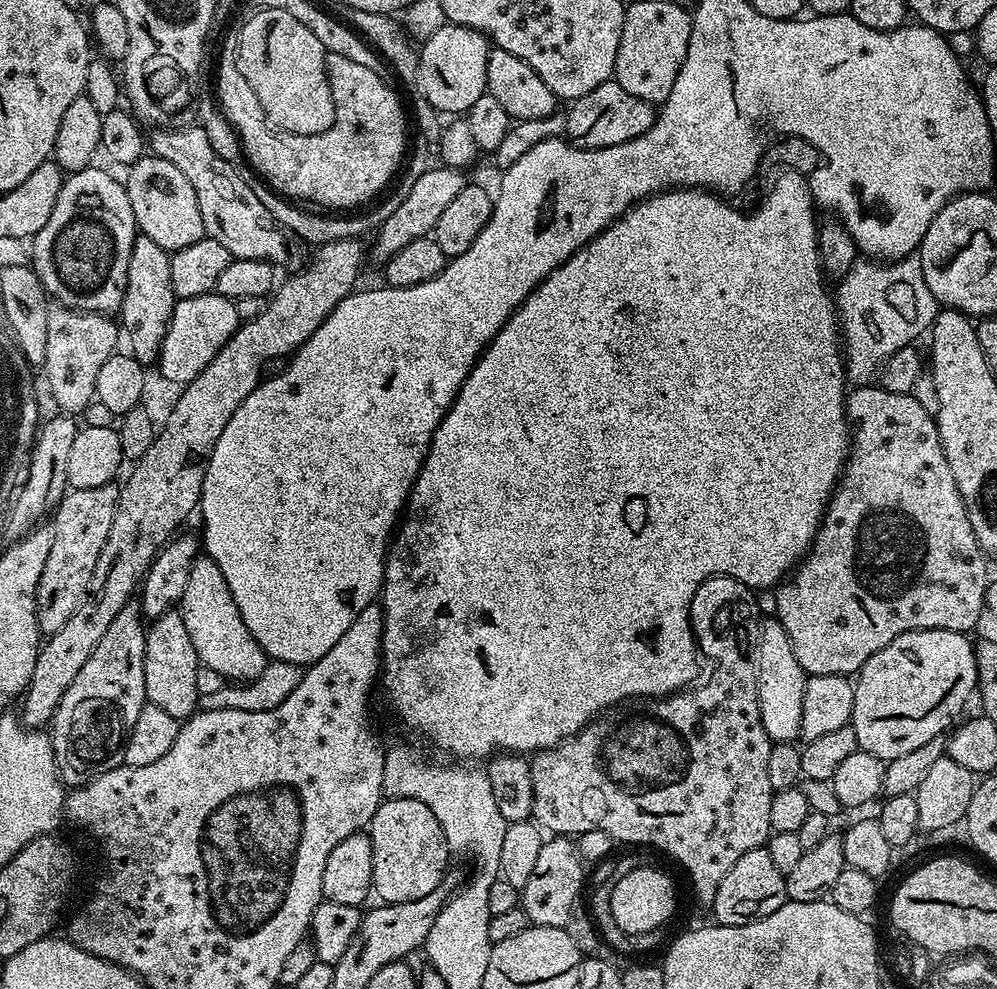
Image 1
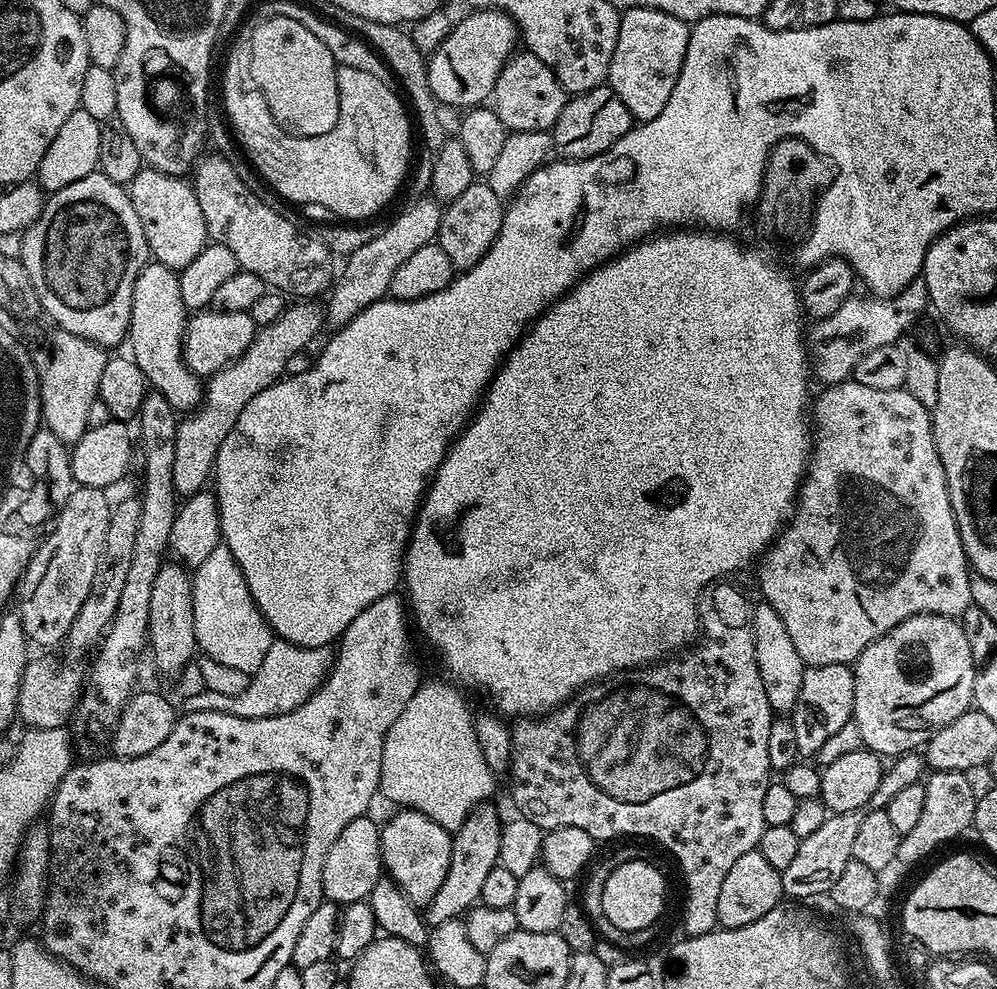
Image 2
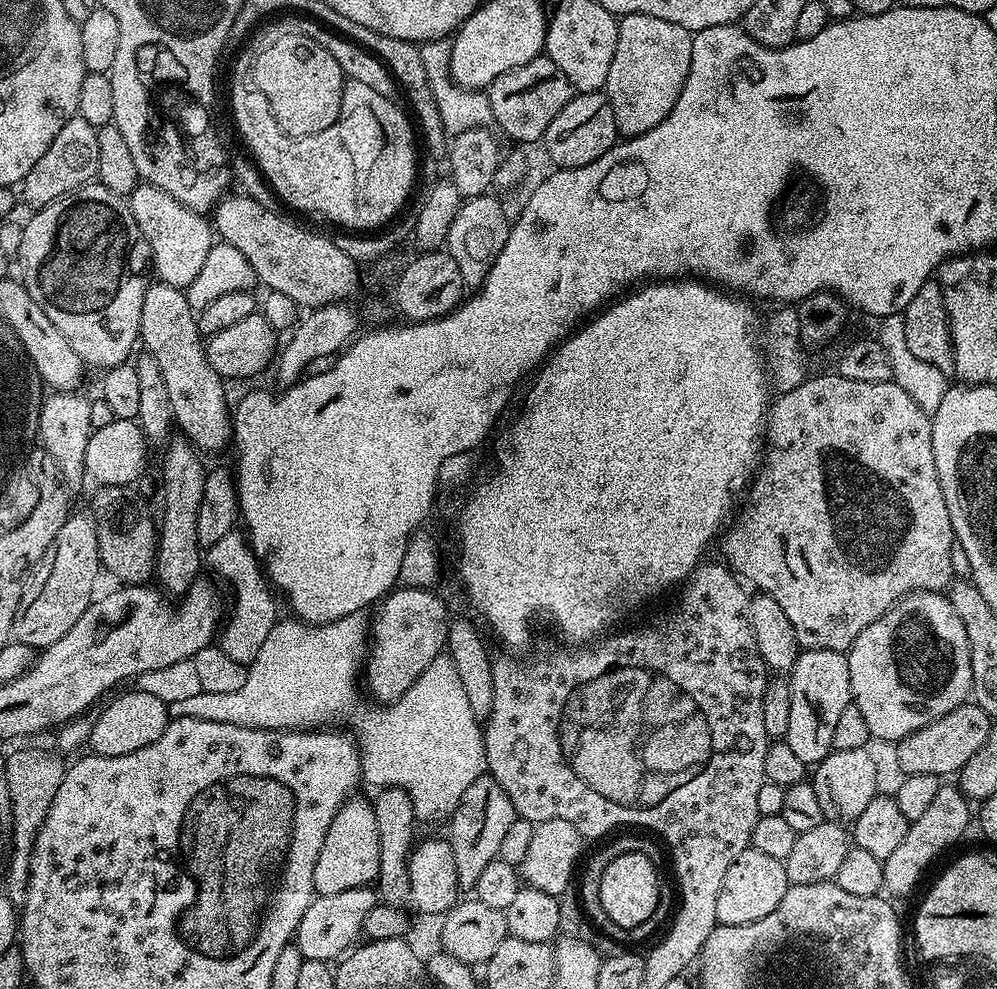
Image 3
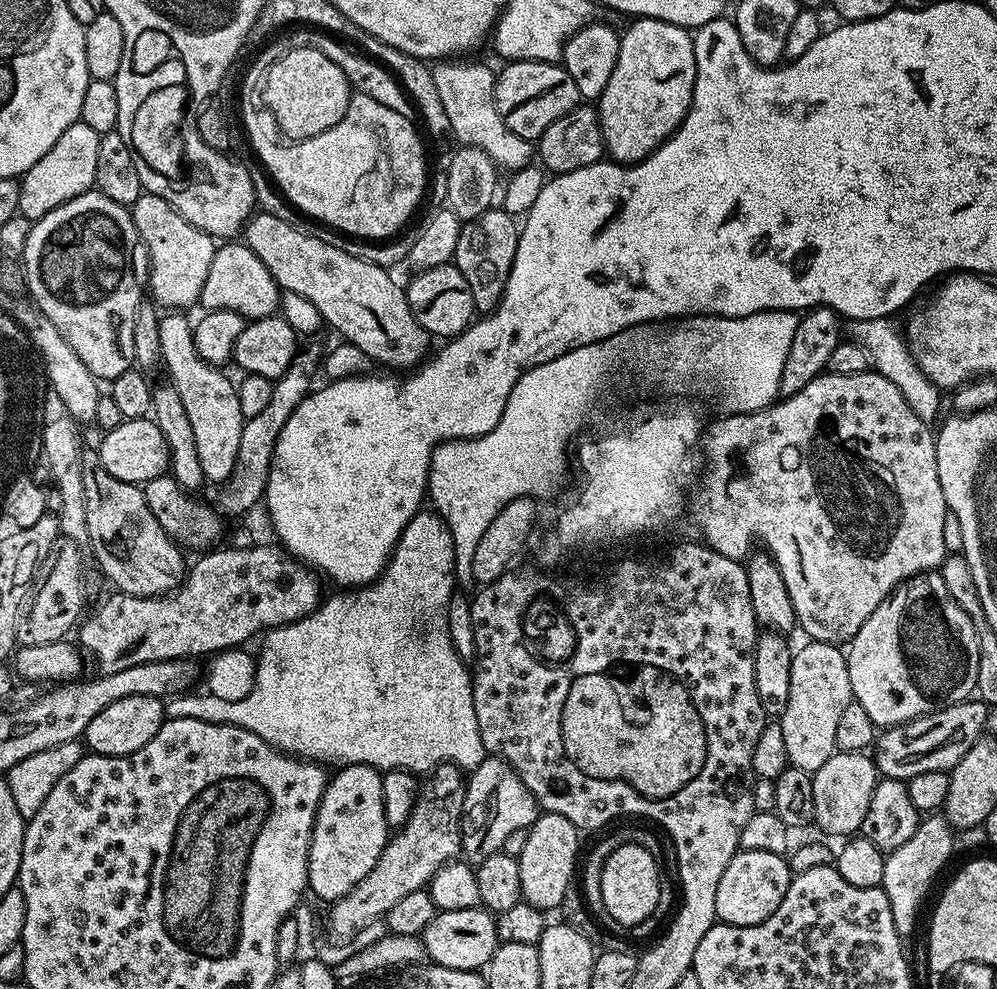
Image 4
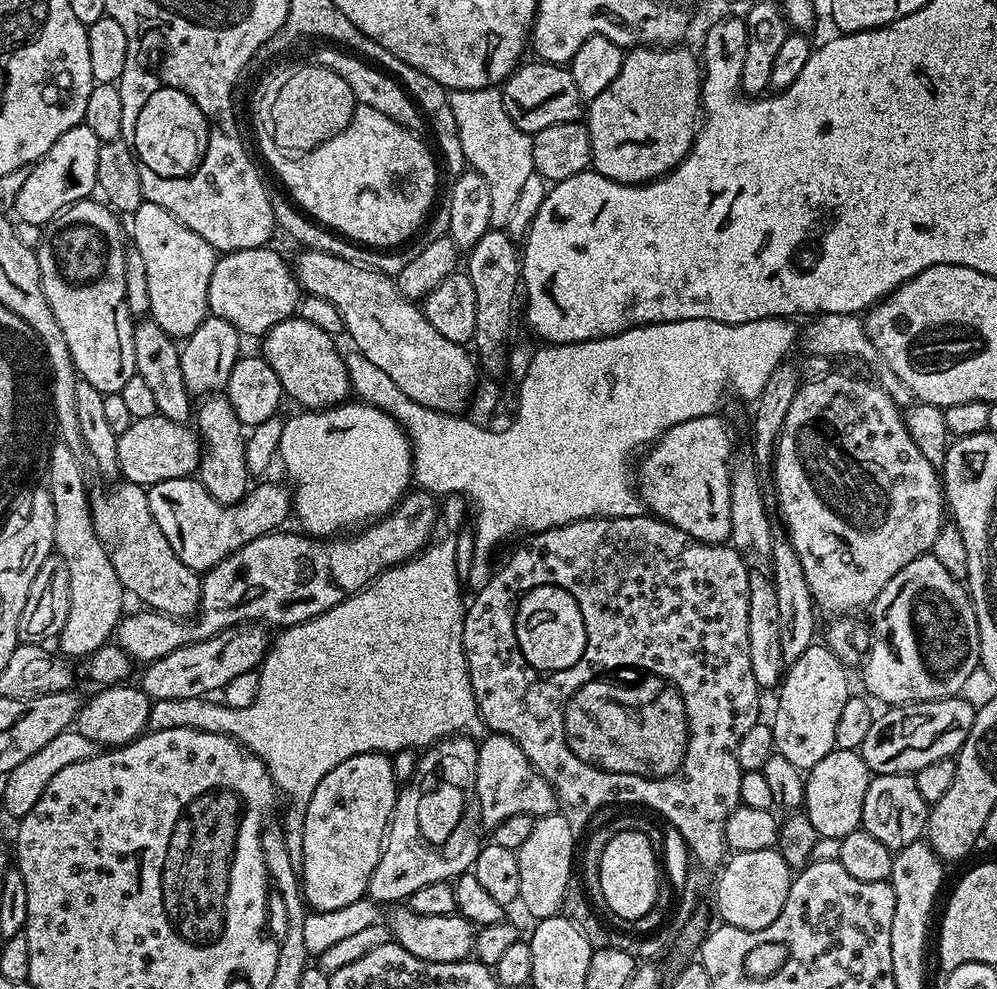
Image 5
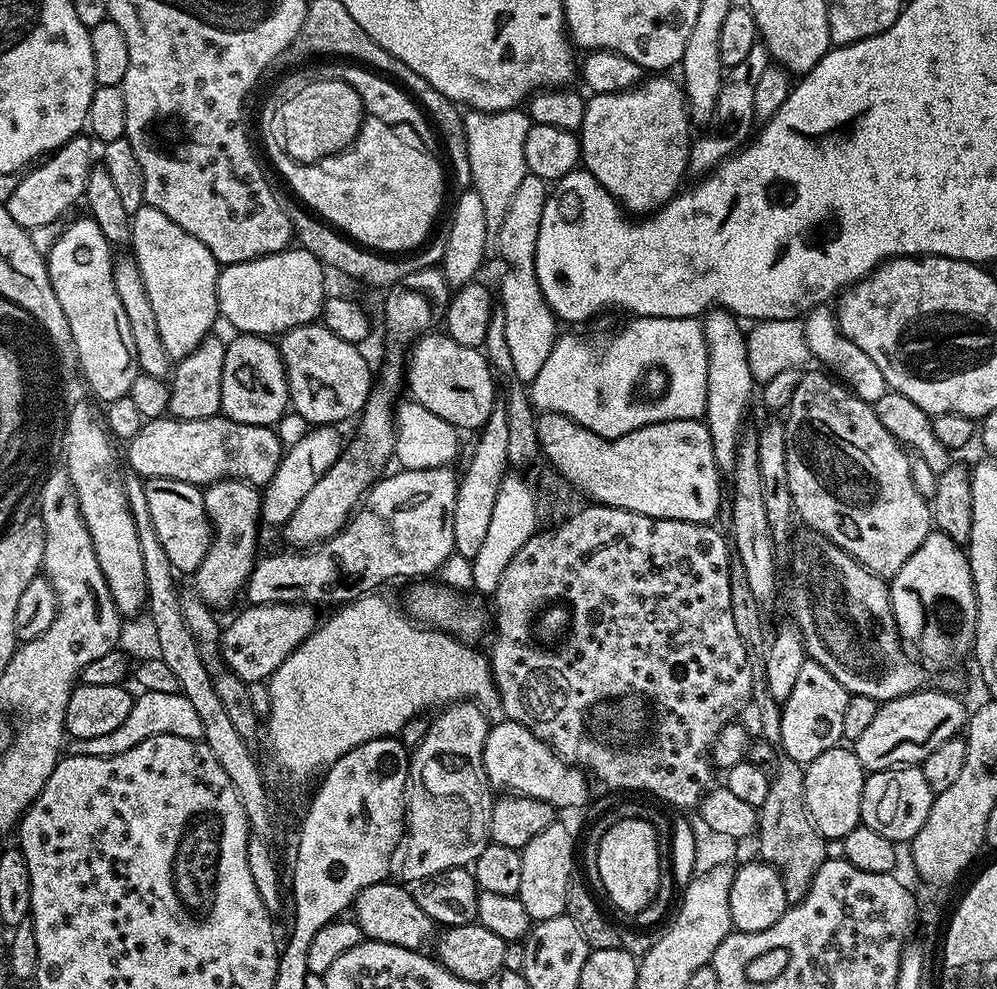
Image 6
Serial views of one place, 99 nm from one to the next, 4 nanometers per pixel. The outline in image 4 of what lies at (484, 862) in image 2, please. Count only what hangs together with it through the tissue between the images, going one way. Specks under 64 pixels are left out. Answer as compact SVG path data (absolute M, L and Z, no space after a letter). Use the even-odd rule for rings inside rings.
M489 755L466 780L462 814L460 815L460 846L473 865L481 864L490 854L503 849L506 838L514 830L532 827L538 815L536 797L526 790L516 772L498 756Z

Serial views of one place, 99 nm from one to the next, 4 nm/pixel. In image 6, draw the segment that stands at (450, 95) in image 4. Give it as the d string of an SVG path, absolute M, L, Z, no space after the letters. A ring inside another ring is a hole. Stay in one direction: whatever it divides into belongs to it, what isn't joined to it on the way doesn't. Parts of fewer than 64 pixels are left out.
M469 109L463 113L466 130L467 153L470 156L472 188L485 207L487 245L485 254L495 257L496 236L501 232L502 221L506 218L510 201L518 190L519 183L529 175L525 158L526 134L531 128L531 117L521 109L510 111L486 112Z

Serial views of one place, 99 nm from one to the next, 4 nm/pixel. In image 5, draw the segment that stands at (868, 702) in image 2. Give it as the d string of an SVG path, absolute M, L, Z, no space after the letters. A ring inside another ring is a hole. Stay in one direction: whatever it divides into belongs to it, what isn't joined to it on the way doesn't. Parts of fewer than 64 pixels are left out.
M925 554L914 558L914 562L902 566L902 570L898 570L898 574L894 574L894 578L890 578L890 582L886 582L886 586L880 591L878 598L872 601L870 605L871 612L870 631L872 634L872 643L868 649L868 655L862 661L865 688L863 688L863 691L869 697L875 698L877 696L884 703L884 706L921 704L922 702L930 702L931 700L948 700L951 696L960 696L963 693L963 688L968 684L968 679L975 672L978 672L980 668L980 639L978 638L976 612L972 609L972 597L967 587L961 581L953 578L950 570L946 570L946 566L942 566L942 562L938 562L938 558L934 558L930 554Z

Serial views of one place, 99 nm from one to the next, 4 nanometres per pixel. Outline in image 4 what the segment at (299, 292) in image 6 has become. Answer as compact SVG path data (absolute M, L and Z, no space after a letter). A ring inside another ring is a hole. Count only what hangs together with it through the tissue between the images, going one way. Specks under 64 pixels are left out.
M224 242L217 247L214 262L210 262L210 274L206 274L198 304L199 307L209 308L209 313L245 316L243 319L251 322L273 315L279 309L281 291L270 270L262 266L262 258L251 252L247 244Z

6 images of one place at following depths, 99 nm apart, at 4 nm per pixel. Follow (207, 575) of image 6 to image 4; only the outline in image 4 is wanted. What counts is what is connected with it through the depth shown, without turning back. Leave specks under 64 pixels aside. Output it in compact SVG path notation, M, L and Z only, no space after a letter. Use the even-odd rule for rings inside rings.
M176 310L160 316L160 359L163 370L165 368L172 379L169 380L171 388L178 390L178 398L182 398L182 407L190 418L190 426L194 430L194 446L198 446L198 462L202 462L204 479L211 483L213 480L213 485L219 486L226 478L230 478L234 470L234 458L238 458L238 445L246 418L236 393L237 385L231 384L220 373L223 371L219 367L206 363L200 357L192 337L193 325L190 320L188 324L184 316L187 315Z

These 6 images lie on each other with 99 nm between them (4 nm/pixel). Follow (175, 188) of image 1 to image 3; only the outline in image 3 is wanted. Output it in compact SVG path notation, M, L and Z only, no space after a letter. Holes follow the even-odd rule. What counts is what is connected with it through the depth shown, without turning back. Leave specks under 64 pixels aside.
M144 182L134 189L130 197L130 209L134 222L140 228L140 233L149 244L150 260L156 267L155 279L172 288L187 290L198 270L206 263L206 254L210 254L214 243L214 228L208 224L199 212L192 212L184 204L160 188L154 188Z

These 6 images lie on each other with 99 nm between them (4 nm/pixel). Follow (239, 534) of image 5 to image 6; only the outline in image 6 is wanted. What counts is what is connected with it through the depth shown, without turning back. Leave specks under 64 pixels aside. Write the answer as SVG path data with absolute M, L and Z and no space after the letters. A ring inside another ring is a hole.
M316 426L300 436L298 442L287 445L274 478L262 488L260 515L265 525L283 526L294 510L298 510L302 498L314 490L314 482L321 480L336 465L346 448L345 441L340 441L340 431L336 426ZM174 478L145 479L144 489L146 506L150 506L150 518L154 522L154 530L158 530L162 550L166 550L177 573L195 574L212 545L212 523L204 509L203 491L195 484L178 482Z

